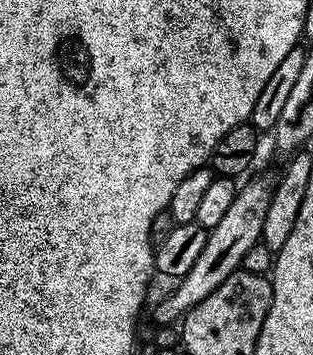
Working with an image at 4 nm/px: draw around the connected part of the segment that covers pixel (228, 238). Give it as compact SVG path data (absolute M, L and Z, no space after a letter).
M254 179L251 183L243 182L239 186L238 196L228 208L228 214L220 220L220 225L209 228L204 241L204 250L201 251L200 257L196 257L196 265L192 265L190 272L177 280L175 287L178 288L159 305L157 321L159 324L177 324L187 311L191 311L197 303L204 301L208 293L224 285L224 281L228 281L231 273L241 268L244 253L248 253L248 249L252 249L252 245L256 245L262 238L264 213L268 213L271 190L271 180L266 179Z

